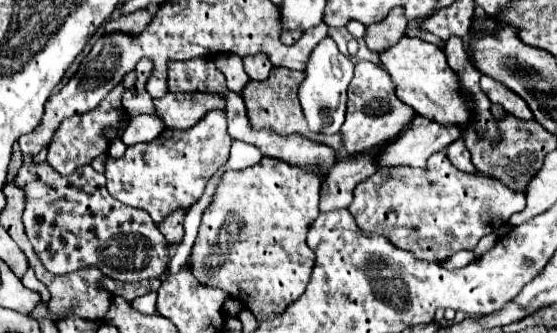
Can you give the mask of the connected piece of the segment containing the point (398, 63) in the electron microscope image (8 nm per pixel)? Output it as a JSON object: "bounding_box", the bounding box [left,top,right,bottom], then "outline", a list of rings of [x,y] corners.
{"bounding_box":[379,36,471,126],"outline":[[[403,36],[395,46],[381,52],[379,58],[381,58],[381,66],[389,72],[391,80],[395,84],[395,94],[401,102],[409,104],[417,114],[421,114],[429,120],[467,126],[467,122],[471,120],[471,106],[463,102],[463,98],[459,94],[461,84],[459,84],[455,72],[449,68],[443,50],[439,50],[437,46],[433,46],[421,38]]]}

